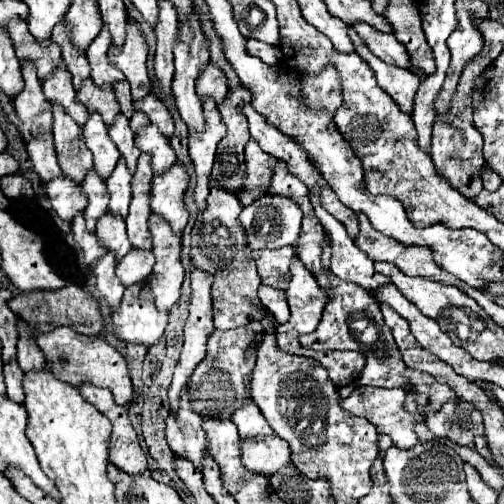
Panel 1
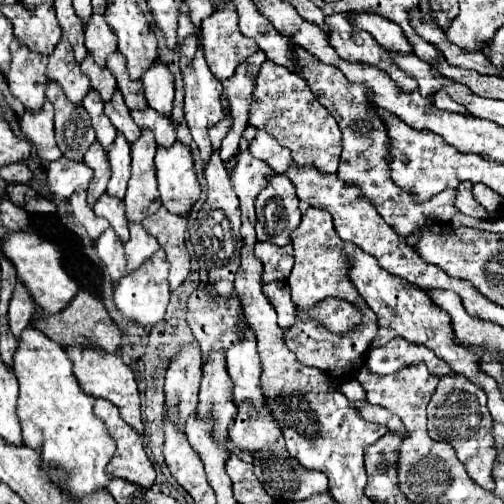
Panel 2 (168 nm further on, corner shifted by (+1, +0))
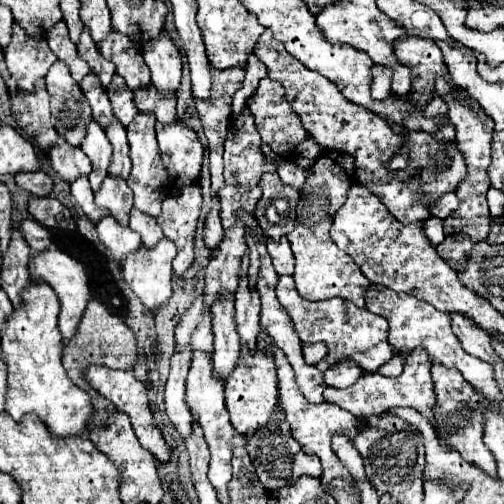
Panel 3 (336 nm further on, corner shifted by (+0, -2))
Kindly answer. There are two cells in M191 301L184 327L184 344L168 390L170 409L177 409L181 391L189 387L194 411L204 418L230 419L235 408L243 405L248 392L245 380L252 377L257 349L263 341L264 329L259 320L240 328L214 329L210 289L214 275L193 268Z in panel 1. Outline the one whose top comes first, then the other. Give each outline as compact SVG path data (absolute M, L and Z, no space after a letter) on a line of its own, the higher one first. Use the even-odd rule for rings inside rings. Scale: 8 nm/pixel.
M196 268L192 269L190 275L192 288L191 301L189 304L188 318L184 327L184 344L182 352L172 377L172 383L168 390L170 409L178 408L181 391L183 391L185 387L188 387L188 380L190 379L190 376L192 376L194 368L196 368L197 364L205 358L207 337L209 337L209 333L214 330L210 295L214 275L209 275Z
M253 320L240 328L214 329L206 341L205 358L194 368L188 380L190 401L194 411L204 418L230 419L235 408L243 405L248 392L245 380L252 377L257 349L263 341L263 324Z

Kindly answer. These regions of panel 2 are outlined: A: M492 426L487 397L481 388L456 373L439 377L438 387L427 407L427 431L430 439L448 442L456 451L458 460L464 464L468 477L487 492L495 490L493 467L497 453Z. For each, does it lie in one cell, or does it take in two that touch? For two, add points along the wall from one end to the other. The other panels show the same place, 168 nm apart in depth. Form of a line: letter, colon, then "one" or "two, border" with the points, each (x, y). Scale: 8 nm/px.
A: one

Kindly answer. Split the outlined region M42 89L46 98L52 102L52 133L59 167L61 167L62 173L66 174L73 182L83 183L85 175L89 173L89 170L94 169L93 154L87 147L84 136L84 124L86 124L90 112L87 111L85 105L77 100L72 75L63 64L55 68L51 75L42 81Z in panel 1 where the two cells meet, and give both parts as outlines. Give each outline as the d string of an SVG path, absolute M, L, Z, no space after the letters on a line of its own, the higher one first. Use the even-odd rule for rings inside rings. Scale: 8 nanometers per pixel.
M60 64L55 68L51 75L42 81L42 89L50 102L60 104L79 126L84 127L90 112L87 111L85 105L77 100L72 75L66 66Z
M52 103L54 146L62 173L83 183L85 175L94 169L93 154L85 142L84 127L79 126L60 104Z

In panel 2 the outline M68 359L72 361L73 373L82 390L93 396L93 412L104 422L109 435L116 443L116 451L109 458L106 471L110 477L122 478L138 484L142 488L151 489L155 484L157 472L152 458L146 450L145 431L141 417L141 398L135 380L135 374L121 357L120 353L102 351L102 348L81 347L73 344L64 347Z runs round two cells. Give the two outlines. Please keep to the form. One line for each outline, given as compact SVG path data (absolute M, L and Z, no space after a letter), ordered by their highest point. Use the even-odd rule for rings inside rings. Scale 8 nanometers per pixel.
M79 344L64 347L64 351L66 351L68 359L72 361L74 377L78 380L84 393L94 398L102 398L112 402L118 408L123 420L132 426L138 434L144 436L143 418L140 412L141 398L135 374L123 362L121 354L105 352L102 351L102 348L81 347Z
M95 398L93 404L93 412L104 422L105 428L108 429L109 435L116 443L116 451L112 458L109 458L106 471L110 477L122 478L138 484L142 488L151 489L151 486L155 484L157 472L155 471L152 458L146 450L146 442L143 435L138 434L132 426L128 425L120 416L118 408L109 402L109 400L103 400L102 398Z

